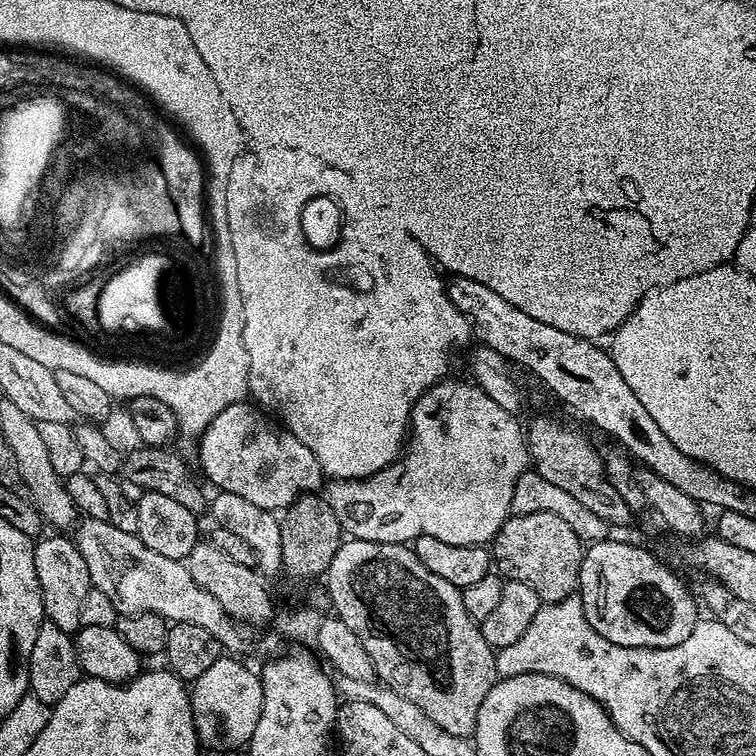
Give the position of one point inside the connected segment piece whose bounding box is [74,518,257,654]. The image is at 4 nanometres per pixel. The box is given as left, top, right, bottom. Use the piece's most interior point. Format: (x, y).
(137, 579)

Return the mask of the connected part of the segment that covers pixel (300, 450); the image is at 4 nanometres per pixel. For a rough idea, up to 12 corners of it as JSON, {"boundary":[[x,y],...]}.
{"boundary":[[248,402],[199,437],[213,489],[279,513],[318,458]]}

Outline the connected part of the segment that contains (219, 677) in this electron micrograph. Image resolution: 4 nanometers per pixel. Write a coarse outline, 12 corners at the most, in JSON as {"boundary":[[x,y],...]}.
{"boundary":[[221,656],[193,681],[201,745],[245,747],[262,712],[259,675]]}

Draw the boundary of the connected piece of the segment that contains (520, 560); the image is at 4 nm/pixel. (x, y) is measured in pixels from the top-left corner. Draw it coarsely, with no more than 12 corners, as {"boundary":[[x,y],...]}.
{"boundary":[[554,514],[509,515],[495,571],[544,604],[577,591],[585,541]]}

